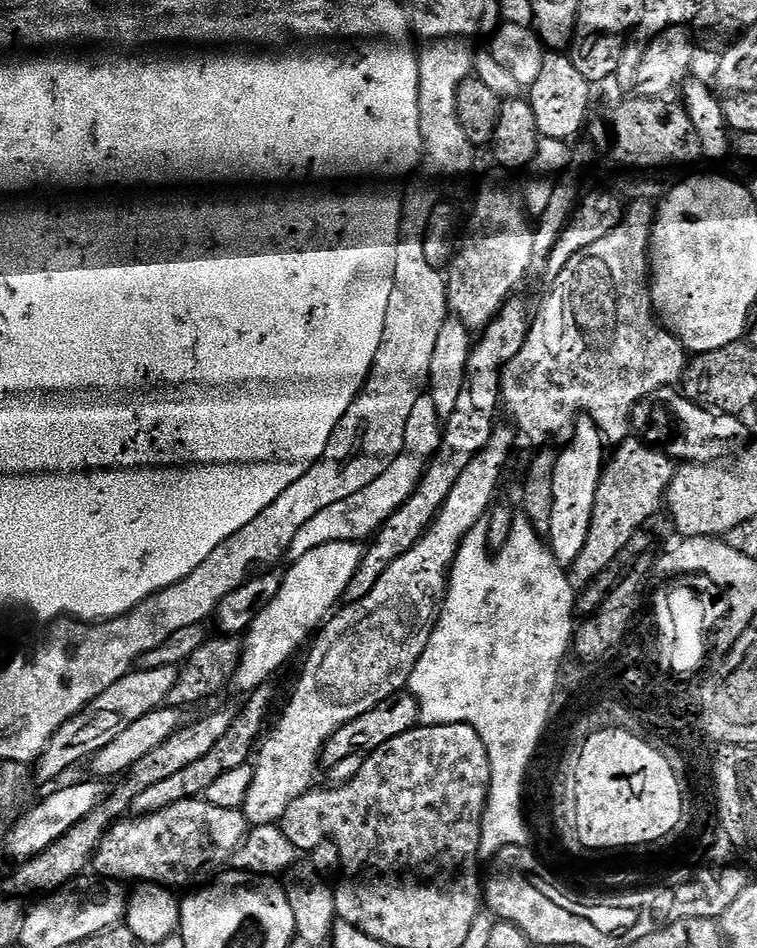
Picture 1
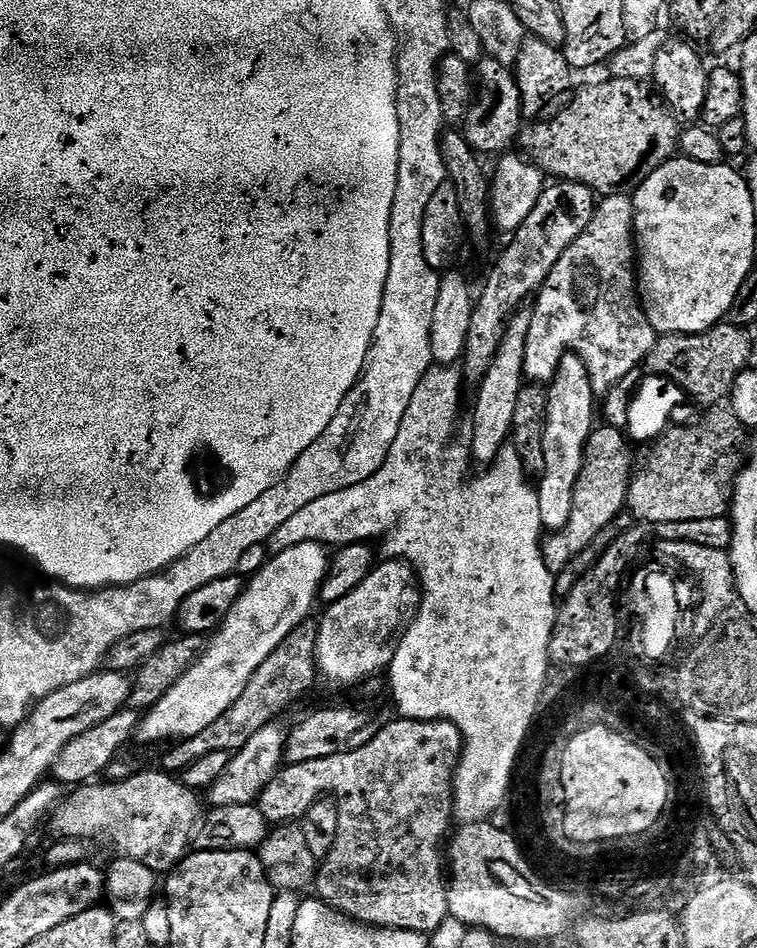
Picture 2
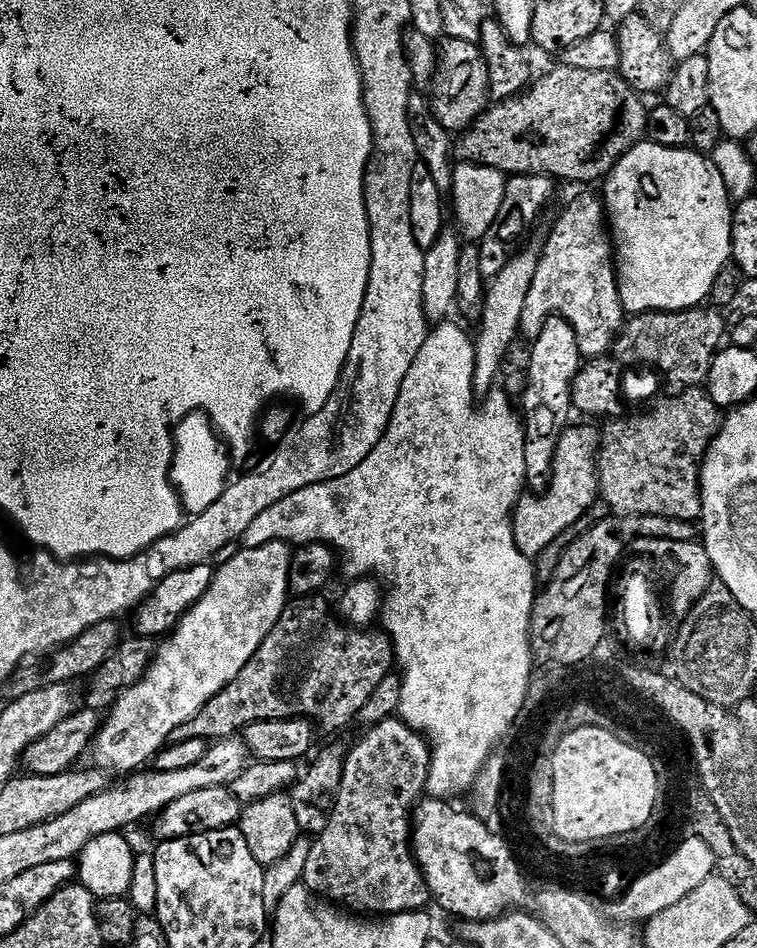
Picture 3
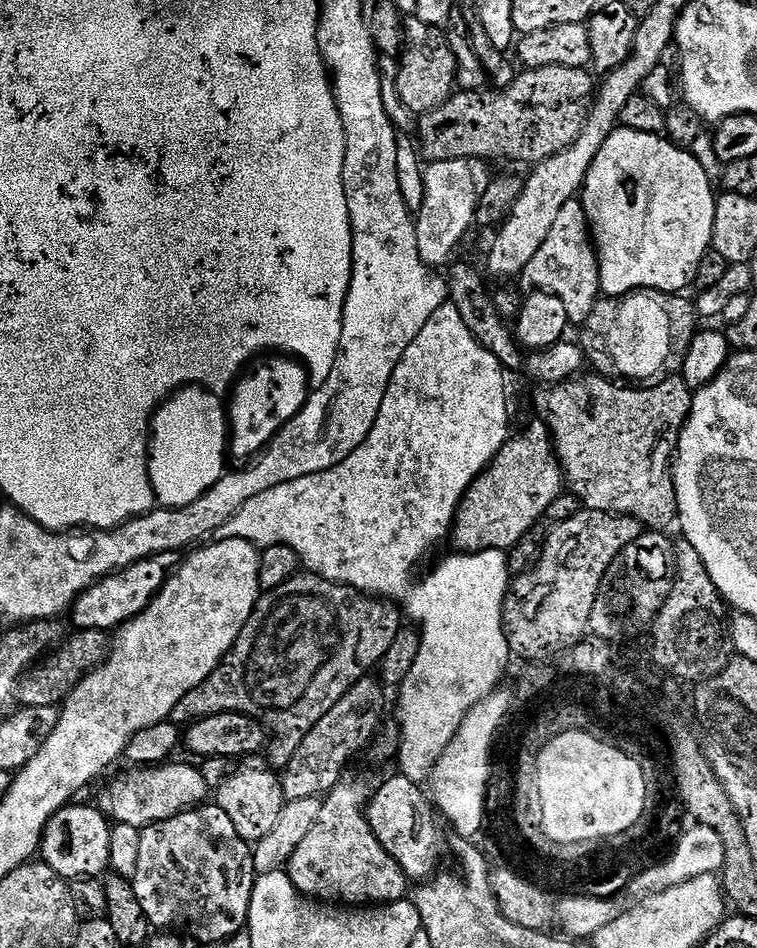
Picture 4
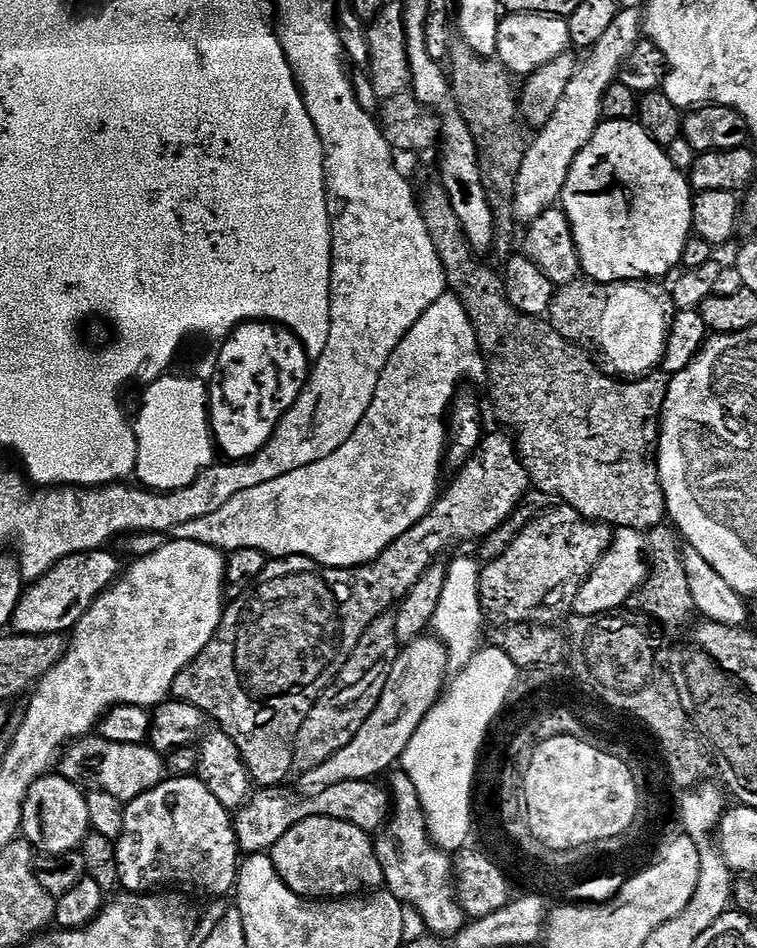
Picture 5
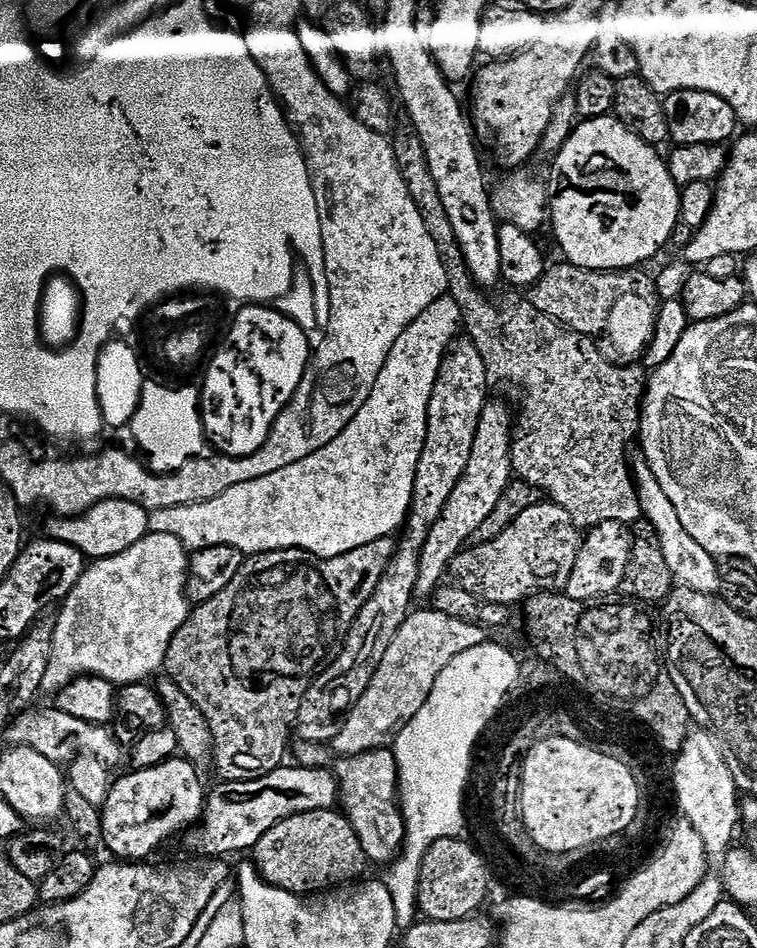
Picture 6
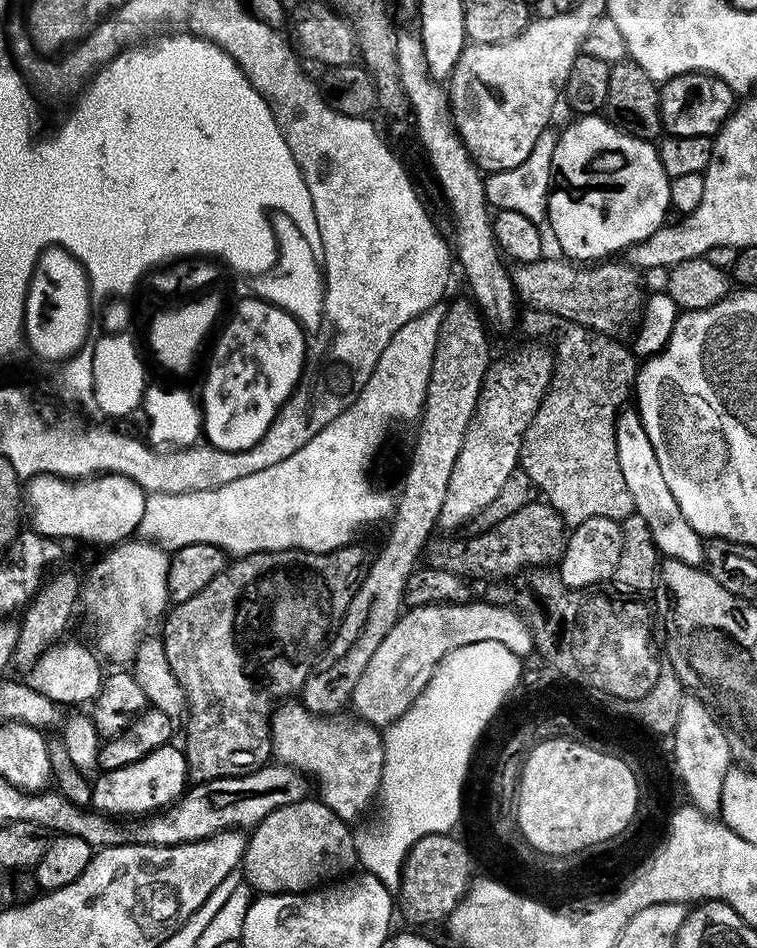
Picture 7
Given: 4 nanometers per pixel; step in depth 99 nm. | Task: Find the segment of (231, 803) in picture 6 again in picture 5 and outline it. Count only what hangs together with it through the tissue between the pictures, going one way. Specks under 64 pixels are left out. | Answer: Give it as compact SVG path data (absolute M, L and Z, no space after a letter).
M371 780L340 782L338 786L330 786L330 790L317 796L303 796L295 791L293 791L294 793L280 792L284 790L261 791L260 797L257 795L255 799L235 813L236 840L243 853L259 855L271 851L278 839L286 834L286 830L290 830L290 826L311 816L338 818L342 822L350 822L354 826L358 826L363 832L379 833L385 827L390 816L390 796L385 789L383 792L378 785L379 783Z

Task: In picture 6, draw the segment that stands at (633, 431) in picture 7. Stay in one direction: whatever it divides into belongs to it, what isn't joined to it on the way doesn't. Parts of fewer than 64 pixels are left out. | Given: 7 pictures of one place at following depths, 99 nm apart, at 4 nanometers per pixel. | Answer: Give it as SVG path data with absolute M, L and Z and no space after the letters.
M643 458L633 459L630 464L636 493L640 499L640 510L643 519L649 520L662 542L662 554L666 554L666 566L670 566L672 579L681 588L698 590L699 592L719 593L722 588L722 568L717 557L711 556L690 534L686 534L686 526L682 526L682 518L678 518L678 510L674 510L674 502L666 498L662 486L658 486L658 478L650 470L648 461Z

